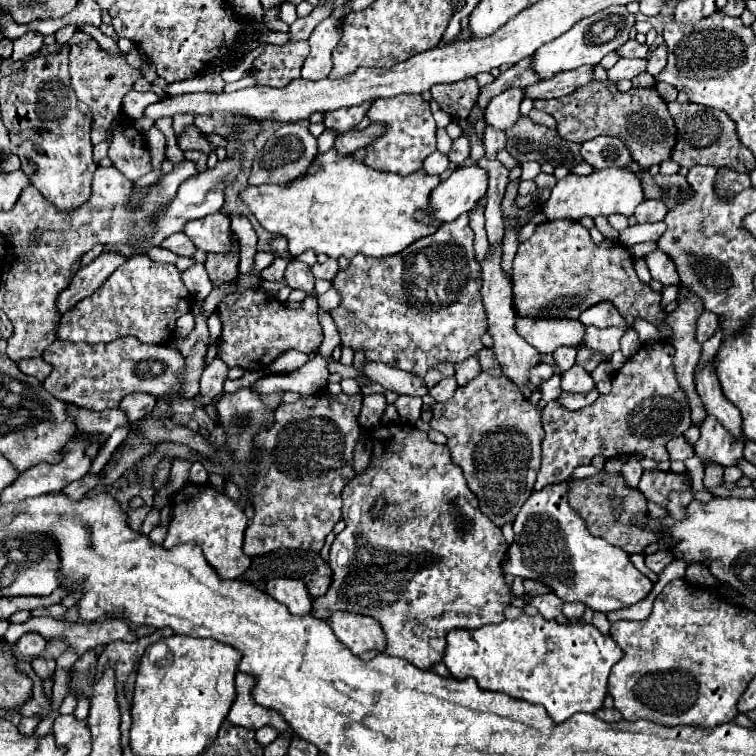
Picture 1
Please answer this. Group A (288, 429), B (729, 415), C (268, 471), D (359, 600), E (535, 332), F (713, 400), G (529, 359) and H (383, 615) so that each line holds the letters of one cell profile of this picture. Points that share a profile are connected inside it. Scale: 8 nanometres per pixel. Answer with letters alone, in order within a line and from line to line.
A C
B F
D H
E
G

